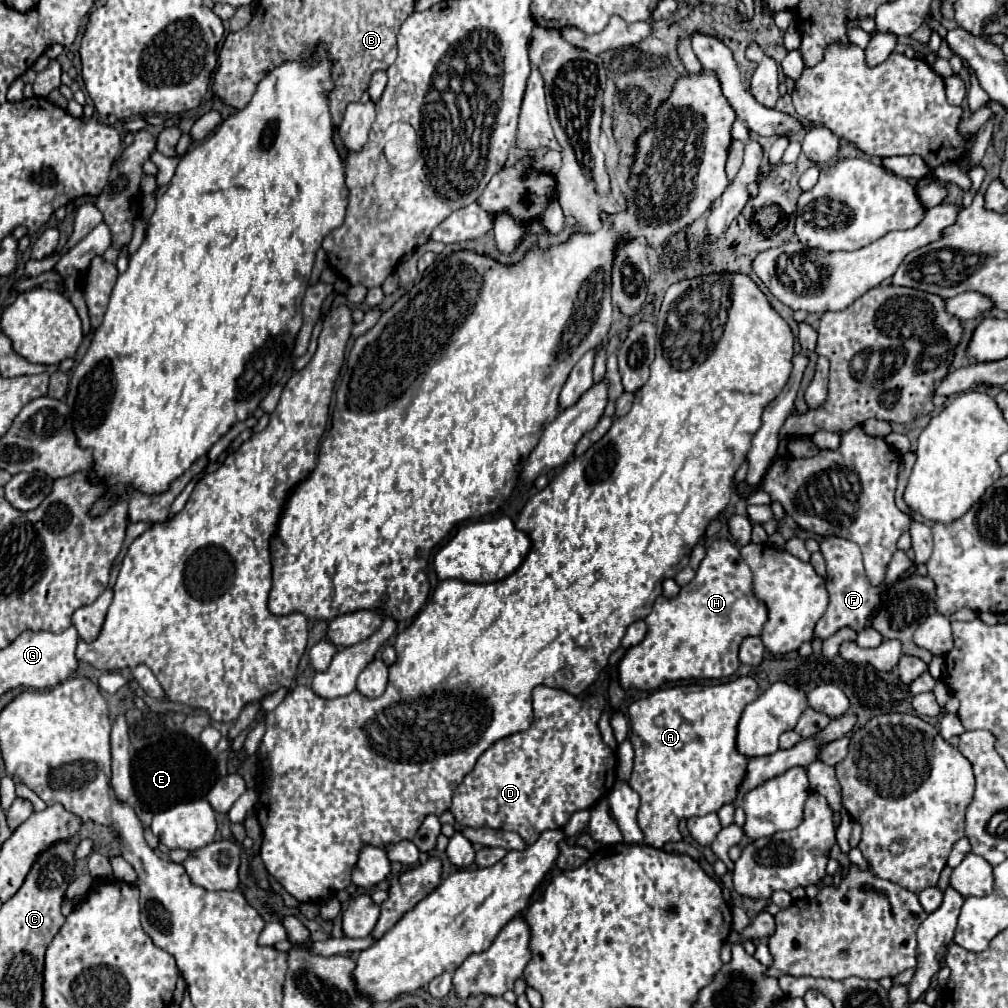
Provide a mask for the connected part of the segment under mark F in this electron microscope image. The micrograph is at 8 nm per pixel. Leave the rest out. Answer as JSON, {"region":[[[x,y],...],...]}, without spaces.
{"region":[[[826,537],[822,543],[820,543],[820,551],[826,559],[826,567],[828,567],[828,577],[826,577],[826,591],[828,591],[828,597],[830,597],[830,603],[828,603],[828,609],[826,613],[822,615],[822,619],[816,623],[816,629],[814,629],[814,639],[826,639],[830,635],[834,635],[838,629],[842,627],[852,627],[854,631],[862,631],[868,623],[870,623],[870,617],[874,615],[878,603],[880,603],[880,595],[882,591],[894,583],[910,565],[912,561],[906,557],[904,551],[896,551],[886,567],[886,579],[874,587],[868,579],[866,579],[866,573],[864,573],[864,563],[862,563],[862,555],[860,555],[860,547],[848,539],[842,539],[842,537]]]}

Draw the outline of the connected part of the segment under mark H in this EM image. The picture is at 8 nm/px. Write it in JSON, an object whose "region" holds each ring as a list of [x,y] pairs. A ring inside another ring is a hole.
{"region":[[[716,539],[702,559],[696,577],[680,589],[678,597],[666,599],[660,595],[654,601],[652,613],[644,619],[648,625],[648,633],[642,643],[630,647],[622,661],[618,663],[618,675],[622,687],[638,687],[638,689],[658,689],[662,683],[680,681],[680,679],[724,679],[730,677],[740,661],[738,661],[738,645],[748,635],[760,635],[762,627],[768,619],[766,603],[762,603],[754,595],[754,575],[746,561],[740,557],[736,545],[728,539]]]}

